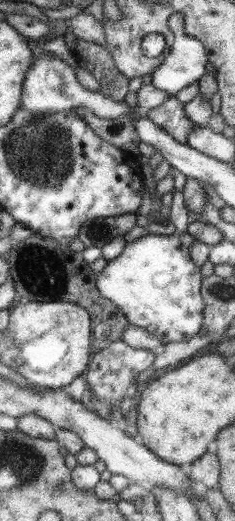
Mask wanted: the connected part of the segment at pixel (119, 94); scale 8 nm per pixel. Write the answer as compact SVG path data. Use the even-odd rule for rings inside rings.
M76 39L75 46L70 49L71 55L85 71L89 71L99 83L99 92L113 101L123 101L128 92L128 79L117 71L112 56L102 46Z

